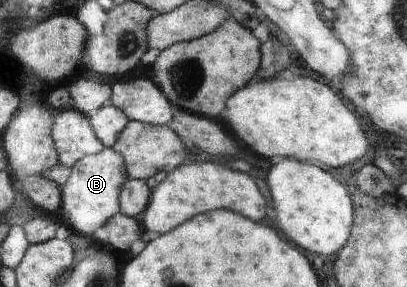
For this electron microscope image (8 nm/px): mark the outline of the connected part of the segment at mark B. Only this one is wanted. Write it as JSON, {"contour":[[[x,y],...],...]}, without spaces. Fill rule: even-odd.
{"contour":[[[107,147],[98,153],[83,157],[70,168],[71,174],[61,187],[61,219],[66,227],[83,236],[92,236],[121,209],[121,190],[129,180],[122,154]]]}

